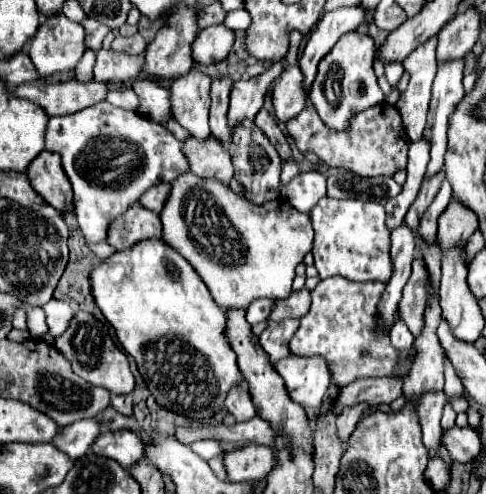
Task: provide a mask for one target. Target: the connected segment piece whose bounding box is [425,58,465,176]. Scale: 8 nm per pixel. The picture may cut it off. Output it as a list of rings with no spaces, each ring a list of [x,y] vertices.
[[[465,58],[445,60],[441,62],[441,78],[435,78],[433,82],[433,96],[431,96],[427,128],[425,128],[425,136],[431,142],[431,162],[427,168],[427,176],[443,168],[449,116],[453,114],[457,102],[461,102],[461,98],[465,96],[463,70],[465,70]]]

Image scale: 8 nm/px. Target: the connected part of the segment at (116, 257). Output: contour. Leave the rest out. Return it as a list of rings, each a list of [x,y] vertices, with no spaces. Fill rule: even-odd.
[[[151,238],[105,258],[89,272],[89,280],[95,304],[115,328],[123,350],[135,358],[147,388],[159,396],[155,400],[163,408],[199,420],[211,418],[223,408],[227,392],[243,376],[225,338],[223,310],[181,254],[161,238]],[[171,346],[181,346],[181,364],[173,362]]]

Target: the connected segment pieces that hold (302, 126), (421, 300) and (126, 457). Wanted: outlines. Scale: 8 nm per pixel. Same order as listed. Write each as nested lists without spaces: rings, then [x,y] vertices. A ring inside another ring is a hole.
[[[383,102],[377,104],[361,114],[357,114],[351,122],[351,128],[345,132],[333,132],[329,130],[313,106],[305,106],[301,114],[287,122],[287,130],[291,138],[295,140],[297,148],[305,152],[313,152],[319,156],[321,162],[335,168],[351,170],[357,176],[393,176],[399,170],[405,170],[407,166],[407,150],[409,150],[409,136],[405,134],[401,116],[397,114],[397,108]]]
[[[417,258],[413,262],[413,272],[409,282],[403,288],[403,298],[399,302],[399,318],[409,326],[413,336],[421,332],[423,326],[423,312],[425,312],[425,284],[427,284],[427,266]]]
[[[103,430],[97,442],[93,442],[91,450],[97,456],[117,460],[125,470],[129,470],[135,462],[139,462],[145,456],[141,438],[129,430],[119,430],[119,432]]]

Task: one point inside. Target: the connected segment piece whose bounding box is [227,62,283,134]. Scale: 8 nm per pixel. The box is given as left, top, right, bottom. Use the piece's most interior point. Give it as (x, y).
(247, 95)

